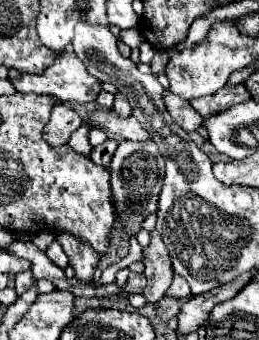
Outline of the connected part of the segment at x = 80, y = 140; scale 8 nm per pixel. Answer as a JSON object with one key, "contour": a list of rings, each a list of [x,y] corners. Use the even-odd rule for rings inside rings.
{"contour":[[[82,126],[82,128],[78,128],[74,134],[72,134],[72,138],[70,138],[70,148],[76,152],[76,154],[82,154],[82,156],[90,156],[90,144],[88,144],[88,128],[86,126]]]}

